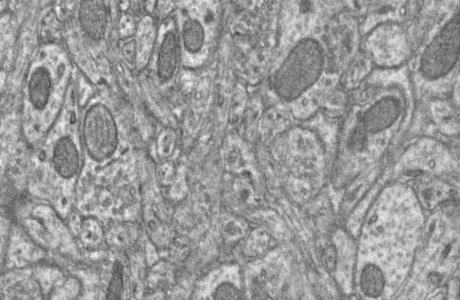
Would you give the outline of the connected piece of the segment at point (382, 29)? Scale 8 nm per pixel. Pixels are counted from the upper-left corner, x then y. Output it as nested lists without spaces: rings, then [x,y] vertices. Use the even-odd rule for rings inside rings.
[[[386,22],[376,26],[363,38],[361,50],[374,66],[398,67],[407,63],[413,51],[403,25]]]

